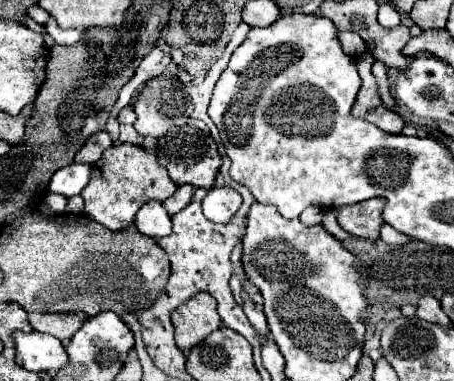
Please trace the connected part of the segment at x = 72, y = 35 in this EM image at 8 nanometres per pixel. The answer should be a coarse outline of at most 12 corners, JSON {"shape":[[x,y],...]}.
{"shape":[[53,22],[45,24],[55,44],[71,46],[81,40],[79,30],[63,30]]}

